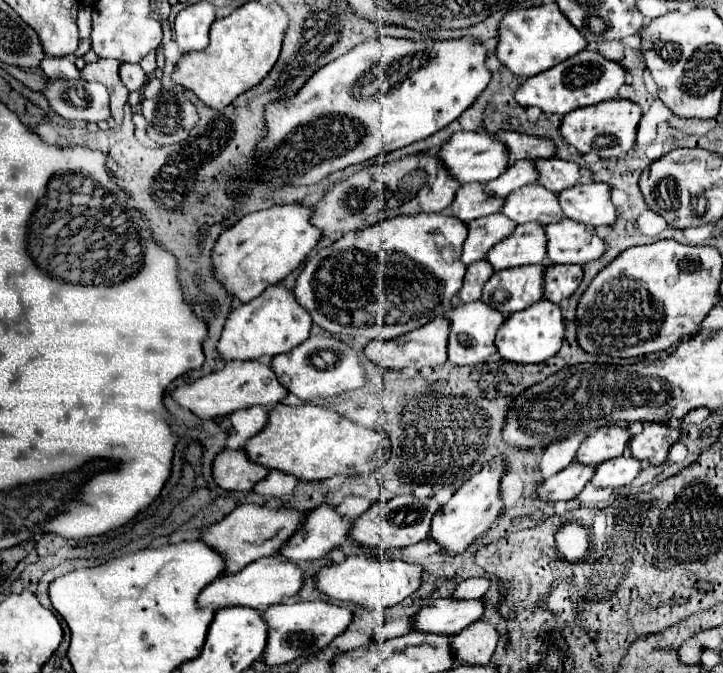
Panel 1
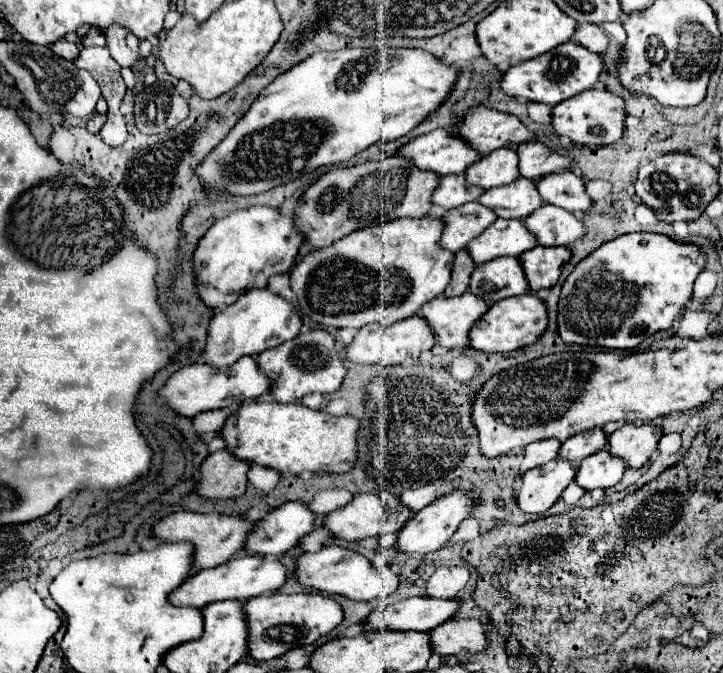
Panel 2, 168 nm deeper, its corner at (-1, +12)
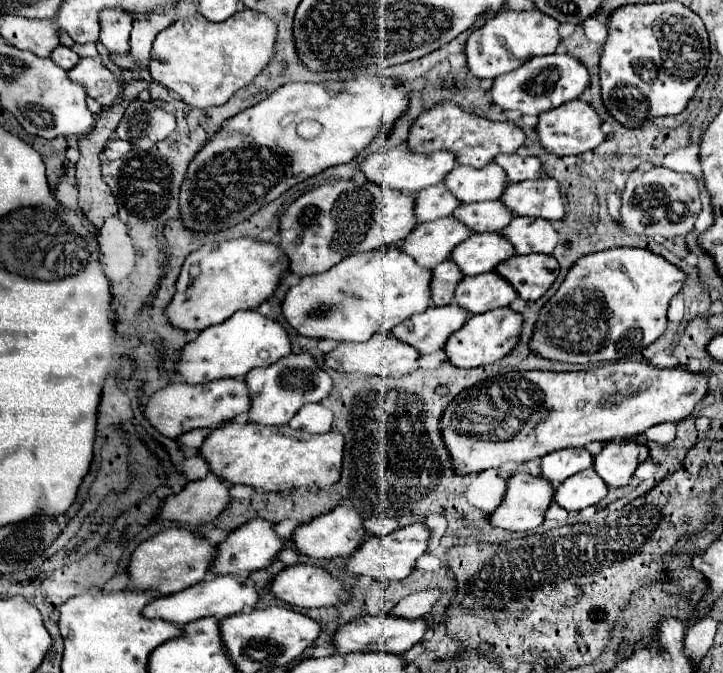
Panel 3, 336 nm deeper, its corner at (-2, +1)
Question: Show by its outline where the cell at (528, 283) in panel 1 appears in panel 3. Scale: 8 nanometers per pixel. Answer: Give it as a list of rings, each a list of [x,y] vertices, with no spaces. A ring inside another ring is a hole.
[[[494,271],[476,277],[464,277],[454,291],[456,303],[472,315],[508,307],[516,297],[518,295],[514,287]]]

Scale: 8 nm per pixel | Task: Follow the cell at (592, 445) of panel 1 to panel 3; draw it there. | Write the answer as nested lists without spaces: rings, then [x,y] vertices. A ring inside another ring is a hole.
[[[584,447],[552,451],[540,461],[542,477],[548,479],[552,485],[562,483],[566,477],[572,477],[588,467],[592,467],[592,455]]]

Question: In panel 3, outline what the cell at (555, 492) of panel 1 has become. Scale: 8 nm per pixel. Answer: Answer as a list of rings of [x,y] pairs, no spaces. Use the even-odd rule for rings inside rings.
[[[516,473],[508,479],[506,493],[502,503],[488,515],[488,523],[492,527],[500,527],[506,531],[532,531],[544,521],[544,513],[552,503],[552,485],[548,485],[542,477],[532,477],[530,473]]]

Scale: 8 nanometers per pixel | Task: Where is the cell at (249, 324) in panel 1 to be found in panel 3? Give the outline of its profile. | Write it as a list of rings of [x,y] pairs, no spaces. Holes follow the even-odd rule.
[[[254,309],[238,311],[220,325],[206,327],[194,341],[180,351],[180,361],[176,363],[176,373],[184,377],[188,385],[210,383],[214,379],[236,377],[242,379],[254,367],[268,367],[280,357],[290,353],[290,339],[284,327]]]

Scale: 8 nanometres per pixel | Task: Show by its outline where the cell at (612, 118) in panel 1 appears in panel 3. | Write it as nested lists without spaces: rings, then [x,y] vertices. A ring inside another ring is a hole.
[[[574,99],[574,101],[562,103],[560,107],[554,107],[552,111],[544,111],[542,115],[538,115],[536,133],[542,147],[548,153],[566,157],[566,155],[580,155],[584,151],[596,149],[606,139],[606,135],[600,131],[600,125],[602,125],[602,119],[596,115],[596,111],[590,105]]]

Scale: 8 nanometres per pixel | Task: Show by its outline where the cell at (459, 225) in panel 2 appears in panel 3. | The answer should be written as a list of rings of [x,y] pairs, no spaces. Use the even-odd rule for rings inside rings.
[[[442,217],[428,223],[416,223],[416,227],[398,243],[400,251],[410,255],[420,267],[432,269],[436,263],[448,259],[452,249],[468,239],[472,231],[452,217]]]

